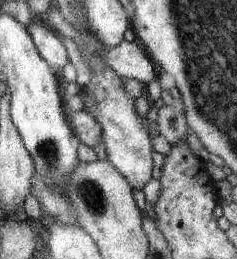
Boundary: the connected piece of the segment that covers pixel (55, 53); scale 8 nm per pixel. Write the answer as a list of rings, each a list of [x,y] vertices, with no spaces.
[[[35,16],[33,22],[29,22],[26,30],[33,38],[37,52],[51,68],[51,72],[60,74],[65,65],[69,63],[69,56],[61,43],[61,38],[43,24],[41,16]]]

